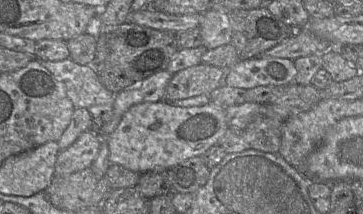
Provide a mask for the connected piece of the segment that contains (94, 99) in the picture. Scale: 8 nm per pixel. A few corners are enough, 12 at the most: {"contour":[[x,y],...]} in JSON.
{"contour":[[40,62],[64,84],[75,109],[113,105],[92,65]]}

